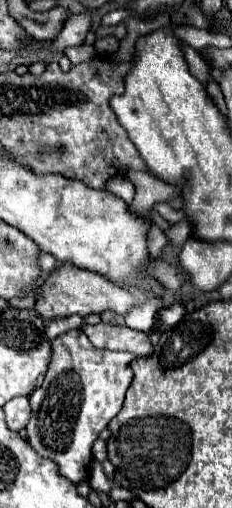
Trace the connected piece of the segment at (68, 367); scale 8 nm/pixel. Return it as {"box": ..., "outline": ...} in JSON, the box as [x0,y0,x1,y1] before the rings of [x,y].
{"box":[26,329,136,483],"outline":[[[74,329],[64,335],[58,335],[54,341],[50,341],[50,349],[52,349],[52,357],[48,363],[44,383],[30,395],[32,417],[26,425],[26,441],[40,457],[54,461],[62,477],[66,477],[72,483],[82,483],[82,481],[88,481],[88,475],[90,475],[90,463],[92,463],[90,449],[94,441],[98,439],[98,433],[104,427],[108,427],[110,419],[122,407],[124,393],[132,381],[130,363],[136,357],[130,352],[96,349],[94,345],[90,345],[82,329]]]}

